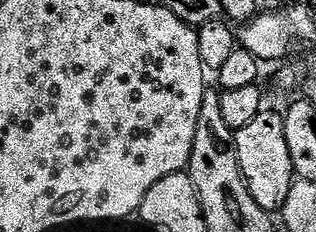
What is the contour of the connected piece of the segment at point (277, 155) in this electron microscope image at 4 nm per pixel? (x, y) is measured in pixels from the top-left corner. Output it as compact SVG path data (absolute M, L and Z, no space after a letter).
M279 111L260 112L254 122L249 122L248 125L242 126L242 130L234 133L234 143L236 161L250 190L250 198L254 198L254 202L258 202L258 206L262 206L262 210L269 214L279 213L290 195L290 186L298 179L294 162L290 158L290 146L286 146L283 115Z

